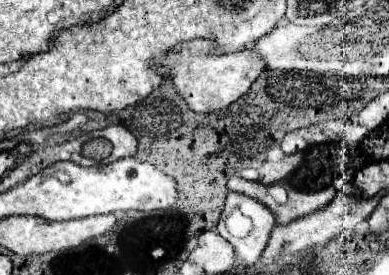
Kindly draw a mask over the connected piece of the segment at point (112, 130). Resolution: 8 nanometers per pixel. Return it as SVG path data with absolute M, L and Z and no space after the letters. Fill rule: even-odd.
M110 125L100 131L100 135L108 141L112 141L114 151L112 151L112 161L124 159L124 157L134 157L136 155L136 137L122 125Z

